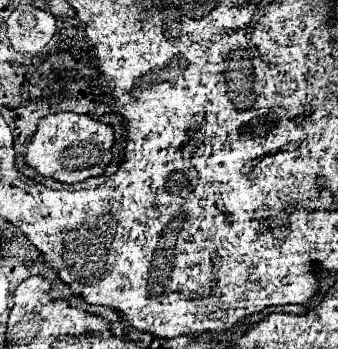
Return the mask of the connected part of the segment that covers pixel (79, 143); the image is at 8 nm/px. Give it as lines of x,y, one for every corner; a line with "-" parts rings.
62,112
46,116
38,122
32,142
26,148
24,160
42,176
74,184
90,176
102,176
112,162
112,146
114,146
114,130
110,124
104,124
102,120
86,114

